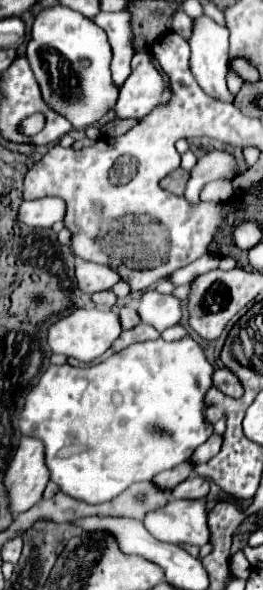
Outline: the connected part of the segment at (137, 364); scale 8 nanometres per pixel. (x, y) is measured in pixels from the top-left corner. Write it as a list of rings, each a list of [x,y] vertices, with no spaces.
[[[190,335],[182,337],[180,341],[156,339],[156,341],[132,343],[126,349],[122,349],[120,353],[114,353],[108,359],[104,359],[96,365],[88,365],[88,367],[50,365],[42,373],[40,381],[26,395],[26,403],[24,403],[22,413],[20,413],[20,431],[24,437],[34,437],[34,439],[40,439],[44,443],[44,457],[46,457],[46,467],[50,471],[50,481],[54,481],[62,493],[66,493],[74,499],[82,499],[86,503],[104,503],[104,501],[114,499],[118,493],[122,493],[132,483],[150,481],[160,471],[172,469],[172,467],[188,461],[190,453],[194,453],[194,449],[198,445],[202,445],[212,435],[212,425],[208,425],[202,417],[202,397],[212,387],[212,373],[214,373],[214,367],[206,361],[202,347]]]

